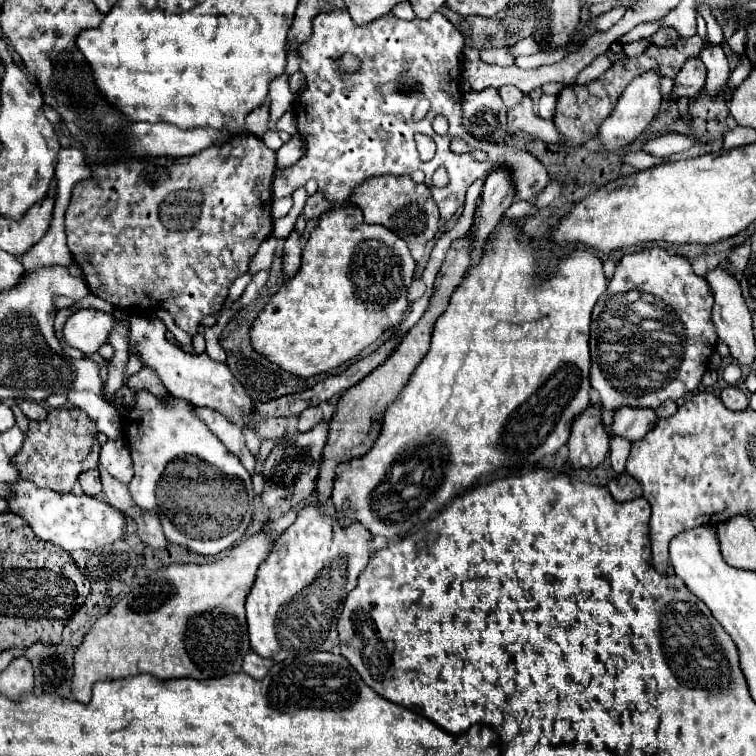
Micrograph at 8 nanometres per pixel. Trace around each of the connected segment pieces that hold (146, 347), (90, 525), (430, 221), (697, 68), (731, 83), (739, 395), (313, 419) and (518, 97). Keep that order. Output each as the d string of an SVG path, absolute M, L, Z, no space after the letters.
M134 315L130 317L130 341L128 341L128 355L136 353L142 359L142 369L140 373L136 373L134 377L128 379L128 387L132 391L140 391L146 389L152 395L166 395L166 389L172 397L176 399L186 399L188 403L196 405L196 407L210 407L222 415L226 415L232 423L236 421L238 425L248 425L254 423L254 411L252 405L254 401L246 395L246 391L242 391L240 383L234 379L234 375L230 375L230 369L226 367L226 363L218 363L212 361L206 353L202 355L192 355L186 353L180 345L172 345L164 339L164 323L154 319L154 317L144 317L144 315Z
M16 479L10 483L10 497L6 497L8 509L28 521L36 537L64 547L68 553L76 549L100 549L124 535L136 533L136 523L128 519L120 509L112 507L100 497L90 497L80 491L58 493L48 487L36 487L30 481Z
M382 175L362 181L346 201L346 205L354 205L362 209L364 221L372 225L384 225L402 237L406 243L428 243L436 237L440 227L440 213L430 195L430 189L424 183L414 183L404 175Z
M688 59L684 63L684 67L678 71L678 75L674 77L674 87L670 97L674 101L678 101L680 97L688 97L694 99L702 93L704 89L704 81L706 81L706 67L700 59Z
M740 55L740 65L730 73L730 79L728 79L728 83L726 83L726 89L732 93L732 91L748 77L750 69L752 69L752 65L750 65L748 57L746 57L746 55Z
M726 387L726 389L722 389L720 399L722 399L722 403L730 411L744 411L744 409L748 409L748 397L738 387Z
M308 407L306 411L302 411L302 415L298 417L298 431L310 431L316 423L322 421L322 409L320 407Z
M506 85L506 87L500 87L500 97L504 101L504 105L508 109L512 109L514 105L518 105L524 97L524 93L518 89L518 87L512 87L512 85Z

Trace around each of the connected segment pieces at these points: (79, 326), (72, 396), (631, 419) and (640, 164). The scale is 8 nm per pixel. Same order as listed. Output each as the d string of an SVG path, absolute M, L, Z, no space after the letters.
M80 309L68 317L64 325L64 341L84 355L92 355L100 345L108 343L110 331L114 329L114 315L96 309Z
M70 391L68 401L74 407L80 407L82 411L86 411L94 419L98 429L108 435L108 439L120 437L120 423L122 423L120 413L106 399L94 395L94 393L74 393L74 391Z
M620 407L614 413L610 435L624 437L628 441L642 439L656 423L656 415L650 409L634 409L634 407Z
M628 151L624 153L622 157L622 163L636 169L636 171L642 171L642 169L648 169L648 167L654 167L654 165L660 165L660 163L666 163L666 159L658 159L658 157L652 157L644 151Z

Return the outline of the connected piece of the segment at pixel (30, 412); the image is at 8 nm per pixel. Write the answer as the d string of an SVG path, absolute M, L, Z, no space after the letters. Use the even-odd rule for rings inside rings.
M24 399L24 401L20 401L22 405L22 413L28 417L28 419L32 419L32 421L42 421L42 419L46 419L46 407L42 405L42 403L36 403L36 401L28 401L28 399Z

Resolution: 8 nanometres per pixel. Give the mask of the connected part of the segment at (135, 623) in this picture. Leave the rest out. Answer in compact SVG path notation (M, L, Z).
M258 531L218 561L206 565L168 565L150 573L146 585L138 593L128 593L100 617L76 649L74 699L88 703L94 683L138 673L152 673L158 679L212 679L238 673L244 655L250 651L244 603L254 585L256 571L272 547L274 539Z

